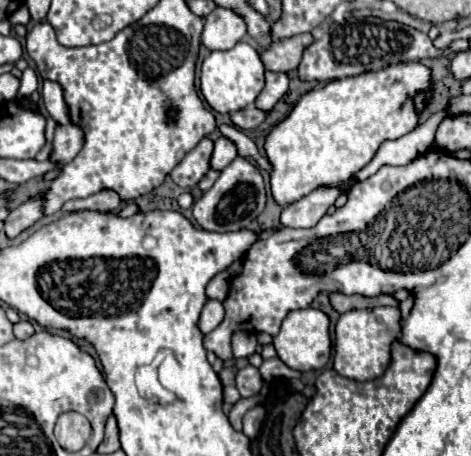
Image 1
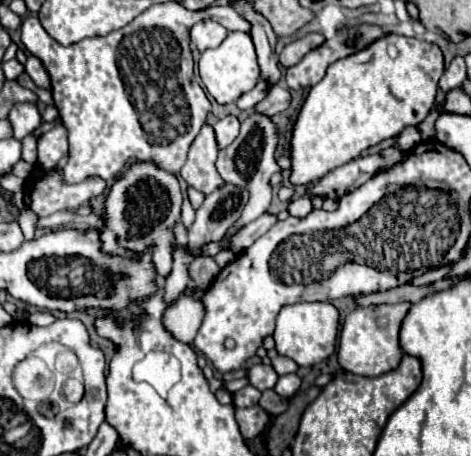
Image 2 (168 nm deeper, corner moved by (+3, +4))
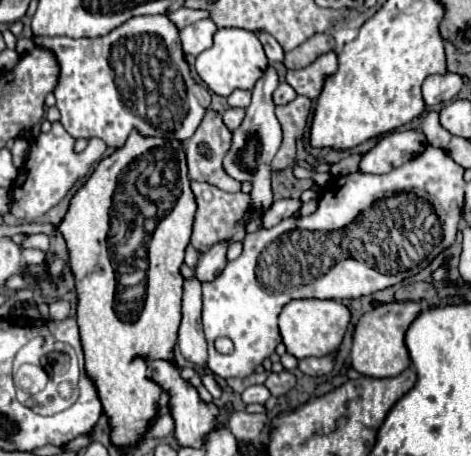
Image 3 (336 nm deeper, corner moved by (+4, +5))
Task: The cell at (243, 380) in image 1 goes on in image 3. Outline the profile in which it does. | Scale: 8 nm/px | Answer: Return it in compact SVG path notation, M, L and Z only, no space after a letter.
M284 369L282 373L272 373L264 385L270 389L274 397L280 397L280 395L286 395L296 385L296 377Z

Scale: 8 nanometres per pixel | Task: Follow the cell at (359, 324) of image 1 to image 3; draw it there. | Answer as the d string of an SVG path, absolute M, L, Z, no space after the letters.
M414 301L386 303L364 313L354 329L352 339L352 367L368 377L396 377L410 367L410 353L404 343L404 335L410 323L420 315L422 305Z

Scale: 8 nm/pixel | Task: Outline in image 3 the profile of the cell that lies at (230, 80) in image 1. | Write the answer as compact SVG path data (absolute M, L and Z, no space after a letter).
M218 29L214 35L214 45L196 57L196 71L200 79L222 97L228 97L234 89L252 89L254 83L268 69L268 59L264 55L262 43L256 33L246 29Z

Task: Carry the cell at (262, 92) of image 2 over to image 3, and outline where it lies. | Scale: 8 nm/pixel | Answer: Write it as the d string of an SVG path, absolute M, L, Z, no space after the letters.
M236 89L232 91L232 95L228 97L228 105L230 107L248 107L250 103L250 91L242 91L242 89Z

